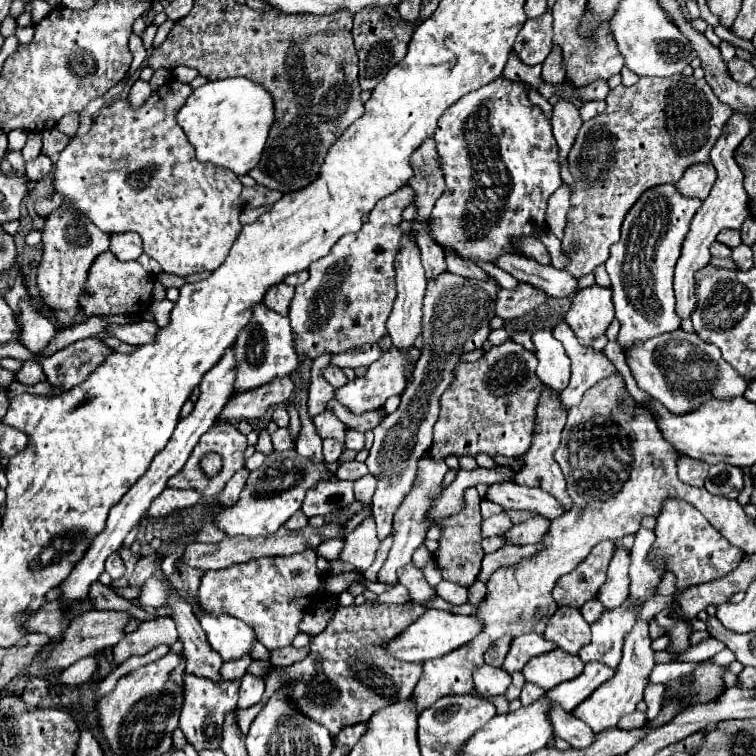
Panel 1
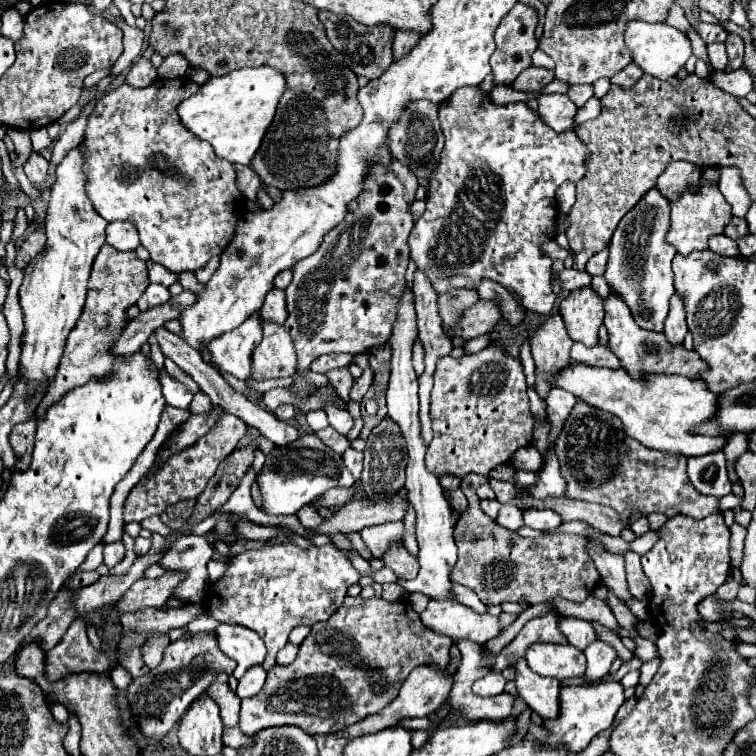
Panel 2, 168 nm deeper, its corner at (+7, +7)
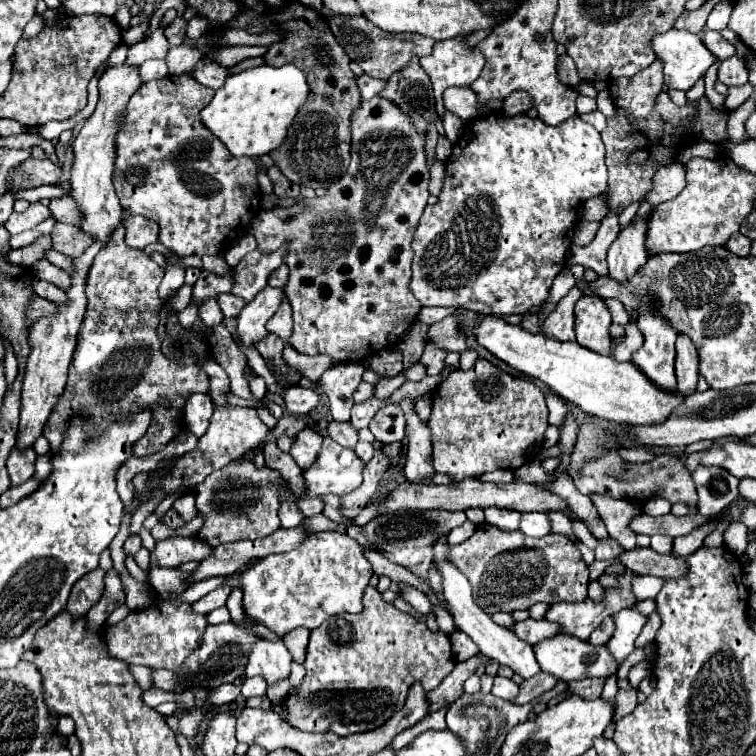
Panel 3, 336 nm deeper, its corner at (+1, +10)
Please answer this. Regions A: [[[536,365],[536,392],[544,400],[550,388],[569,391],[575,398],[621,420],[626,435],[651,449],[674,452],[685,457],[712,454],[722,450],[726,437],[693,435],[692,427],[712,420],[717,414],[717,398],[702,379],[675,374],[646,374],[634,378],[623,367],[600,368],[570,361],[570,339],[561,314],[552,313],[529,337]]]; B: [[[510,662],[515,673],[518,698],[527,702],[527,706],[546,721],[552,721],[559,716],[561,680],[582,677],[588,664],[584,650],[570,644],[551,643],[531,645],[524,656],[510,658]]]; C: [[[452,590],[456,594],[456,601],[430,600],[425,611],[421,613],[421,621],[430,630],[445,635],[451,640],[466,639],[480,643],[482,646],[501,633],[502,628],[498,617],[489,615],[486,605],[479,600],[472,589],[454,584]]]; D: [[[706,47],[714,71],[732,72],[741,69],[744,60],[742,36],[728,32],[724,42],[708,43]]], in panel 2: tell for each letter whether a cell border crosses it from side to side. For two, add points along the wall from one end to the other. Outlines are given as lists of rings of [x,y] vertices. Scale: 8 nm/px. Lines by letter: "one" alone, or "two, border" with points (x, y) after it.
A: two, border (570, 361), (549, 380), (550, 387)
B: two, border (524, 655), (526, 664), (535, 673), (554, 677), (560, 681)
C: two, border (455, 601), (460, 601), (477, 612), (487, 613)
D: two, border (724, 42), (727, 56), (725, 71)

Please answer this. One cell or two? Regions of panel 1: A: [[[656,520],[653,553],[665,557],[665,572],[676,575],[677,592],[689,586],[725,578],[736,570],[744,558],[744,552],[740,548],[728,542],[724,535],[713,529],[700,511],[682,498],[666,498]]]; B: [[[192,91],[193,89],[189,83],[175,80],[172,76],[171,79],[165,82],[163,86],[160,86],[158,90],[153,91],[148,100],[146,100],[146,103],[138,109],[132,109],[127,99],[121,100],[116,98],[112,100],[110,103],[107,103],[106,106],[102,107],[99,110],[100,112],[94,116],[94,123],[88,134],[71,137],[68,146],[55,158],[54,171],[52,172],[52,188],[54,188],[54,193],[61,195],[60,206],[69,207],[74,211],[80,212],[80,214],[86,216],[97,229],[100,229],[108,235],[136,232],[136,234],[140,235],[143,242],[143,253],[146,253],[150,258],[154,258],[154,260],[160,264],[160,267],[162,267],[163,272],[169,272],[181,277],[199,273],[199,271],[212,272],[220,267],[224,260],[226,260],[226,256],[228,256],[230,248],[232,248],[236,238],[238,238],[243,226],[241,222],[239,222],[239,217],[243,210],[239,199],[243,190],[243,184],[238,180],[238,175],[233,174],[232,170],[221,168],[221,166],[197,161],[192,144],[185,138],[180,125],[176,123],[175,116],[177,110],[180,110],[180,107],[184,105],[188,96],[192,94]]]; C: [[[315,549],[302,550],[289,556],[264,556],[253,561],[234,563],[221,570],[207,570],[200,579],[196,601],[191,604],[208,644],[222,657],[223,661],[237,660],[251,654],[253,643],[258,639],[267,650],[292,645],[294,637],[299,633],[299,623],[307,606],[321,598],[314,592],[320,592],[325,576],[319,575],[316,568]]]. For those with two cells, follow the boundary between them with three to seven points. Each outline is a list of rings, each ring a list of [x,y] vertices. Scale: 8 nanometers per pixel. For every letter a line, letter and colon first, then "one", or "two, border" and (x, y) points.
A: one
B: one
C: two, border (198, 604), (211, 613), (225, 612), (240, 619), (251, 628), (257, 638)

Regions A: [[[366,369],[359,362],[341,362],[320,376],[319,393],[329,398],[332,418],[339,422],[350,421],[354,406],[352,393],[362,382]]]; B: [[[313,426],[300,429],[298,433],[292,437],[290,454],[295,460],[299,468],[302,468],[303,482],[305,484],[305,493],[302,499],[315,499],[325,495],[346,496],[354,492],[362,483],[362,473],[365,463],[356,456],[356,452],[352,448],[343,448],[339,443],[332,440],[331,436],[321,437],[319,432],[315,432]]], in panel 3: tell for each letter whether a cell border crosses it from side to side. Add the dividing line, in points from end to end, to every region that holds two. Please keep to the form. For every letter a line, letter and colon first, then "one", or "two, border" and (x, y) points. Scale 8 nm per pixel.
A: one
B: two, border (322, 438), (315, 459), (302, 469)

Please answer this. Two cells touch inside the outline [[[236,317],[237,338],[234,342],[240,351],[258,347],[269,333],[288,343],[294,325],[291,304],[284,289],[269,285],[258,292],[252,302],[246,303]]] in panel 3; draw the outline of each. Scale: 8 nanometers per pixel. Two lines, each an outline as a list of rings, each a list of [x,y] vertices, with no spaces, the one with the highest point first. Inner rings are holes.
[[[267,286],[250,303],[246,303],[237,315],[235,330],[237,338],[234,342],[240,351],[245,348],[256,348],[268,338],[266,323],[285,298],[284,289]]]
[[[285,297],[281,305],[279,305],[278,310],[275,311],[270,320],[267,321],[266,328],[269,333],[276,334],[281,340],[288,343],[289,337],[291,337],[292,334],[293,325],[291,304],[289,300],[287,300],[287,297]]]

